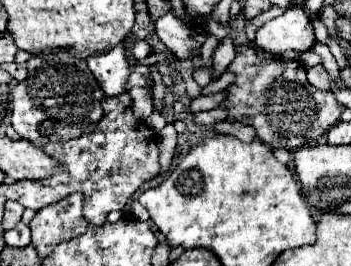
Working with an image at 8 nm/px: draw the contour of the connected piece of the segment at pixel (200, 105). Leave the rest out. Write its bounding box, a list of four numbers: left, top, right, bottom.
[188,92,226,114]

